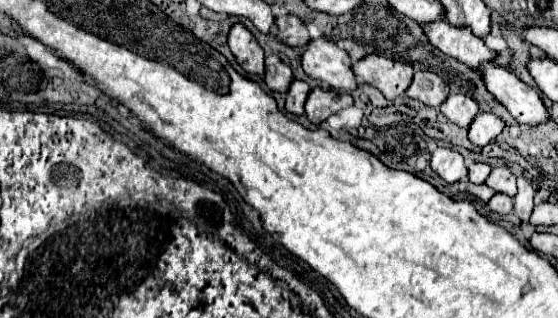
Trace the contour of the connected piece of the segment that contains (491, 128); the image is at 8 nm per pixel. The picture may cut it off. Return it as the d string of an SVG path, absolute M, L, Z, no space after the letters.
M478 113L474 117L474 121L468 127L468 139L474 145L488 145L490 141L494 141L504 129L504 121L498 119L494 113Z

